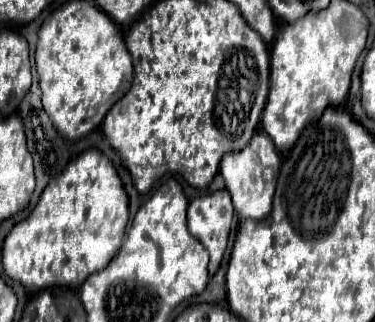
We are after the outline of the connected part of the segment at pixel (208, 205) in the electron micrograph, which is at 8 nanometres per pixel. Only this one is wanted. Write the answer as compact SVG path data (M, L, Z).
M225 189L197 197L189 205L189 231L209 251L209 275L215 275L221 265L223 253L229 243L233 213L235 211L231 205L231 195Z

